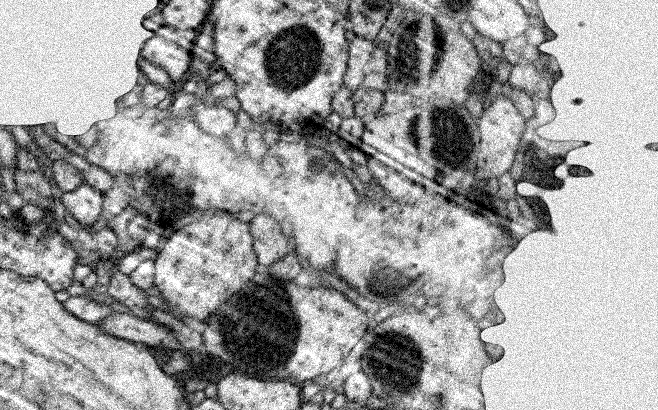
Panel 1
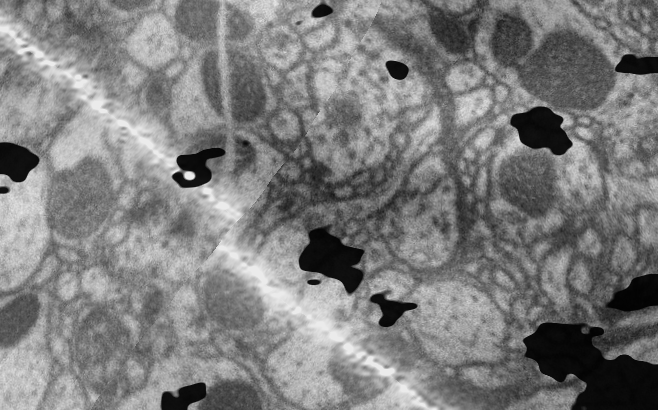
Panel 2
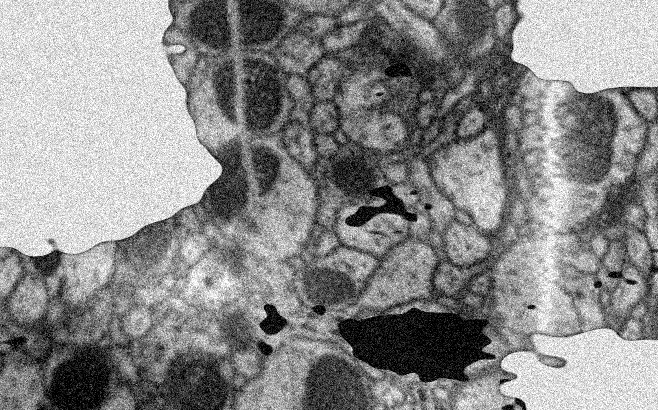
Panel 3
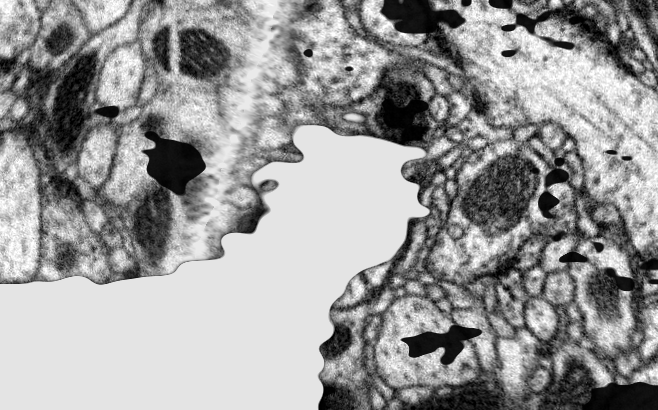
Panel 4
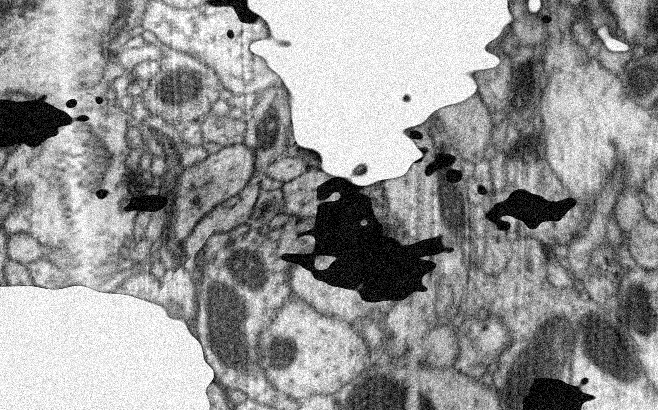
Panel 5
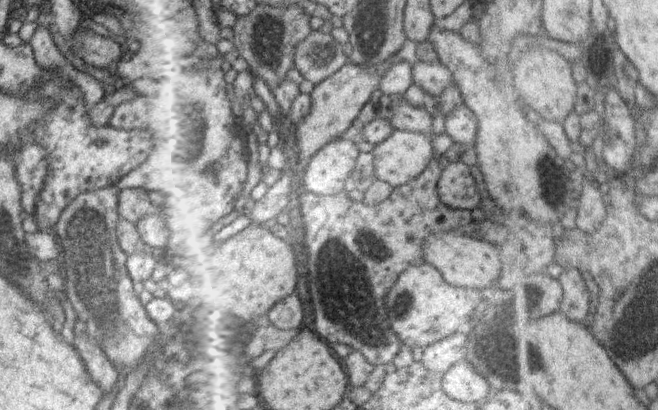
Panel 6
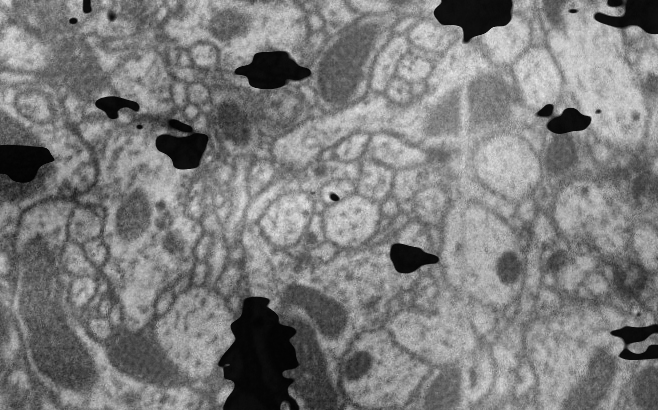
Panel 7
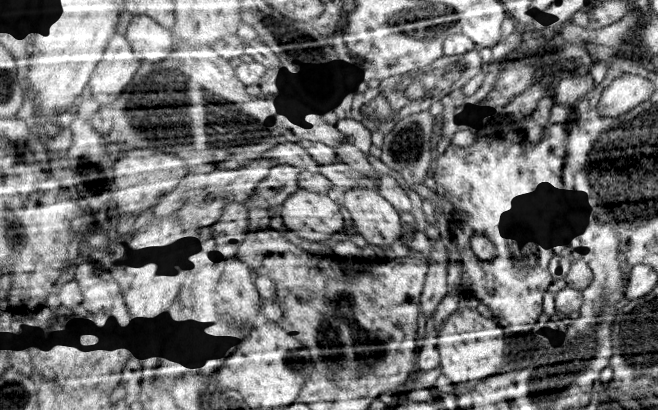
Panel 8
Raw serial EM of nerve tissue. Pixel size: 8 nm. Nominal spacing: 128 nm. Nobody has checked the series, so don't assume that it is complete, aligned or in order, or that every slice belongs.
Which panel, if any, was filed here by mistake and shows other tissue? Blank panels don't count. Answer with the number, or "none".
none

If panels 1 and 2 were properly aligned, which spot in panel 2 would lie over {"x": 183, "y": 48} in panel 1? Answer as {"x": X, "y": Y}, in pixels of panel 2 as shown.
{"x": 461, "y": 108}

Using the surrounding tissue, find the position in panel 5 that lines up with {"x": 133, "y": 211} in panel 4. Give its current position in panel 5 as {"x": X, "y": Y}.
{"x": 462, "y": 149}

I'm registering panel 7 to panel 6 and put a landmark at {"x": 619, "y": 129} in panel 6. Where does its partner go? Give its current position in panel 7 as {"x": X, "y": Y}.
{"x": 575, "y": 206}

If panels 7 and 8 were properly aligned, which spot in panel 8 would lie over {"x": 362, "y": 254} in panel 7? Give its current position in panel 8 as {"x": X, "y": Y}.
{"x": 293, "y": 239}

